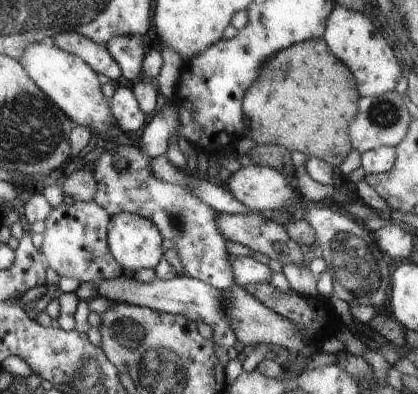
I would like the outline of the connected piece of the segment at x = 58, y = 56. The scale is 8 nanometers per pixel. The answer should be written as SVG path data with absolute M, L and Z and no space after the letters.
M51 42L34 43L25 49L22 66L42 92L76 125L109 138L117 131L110 101L102 93L98 73L79 56L64 52Z

